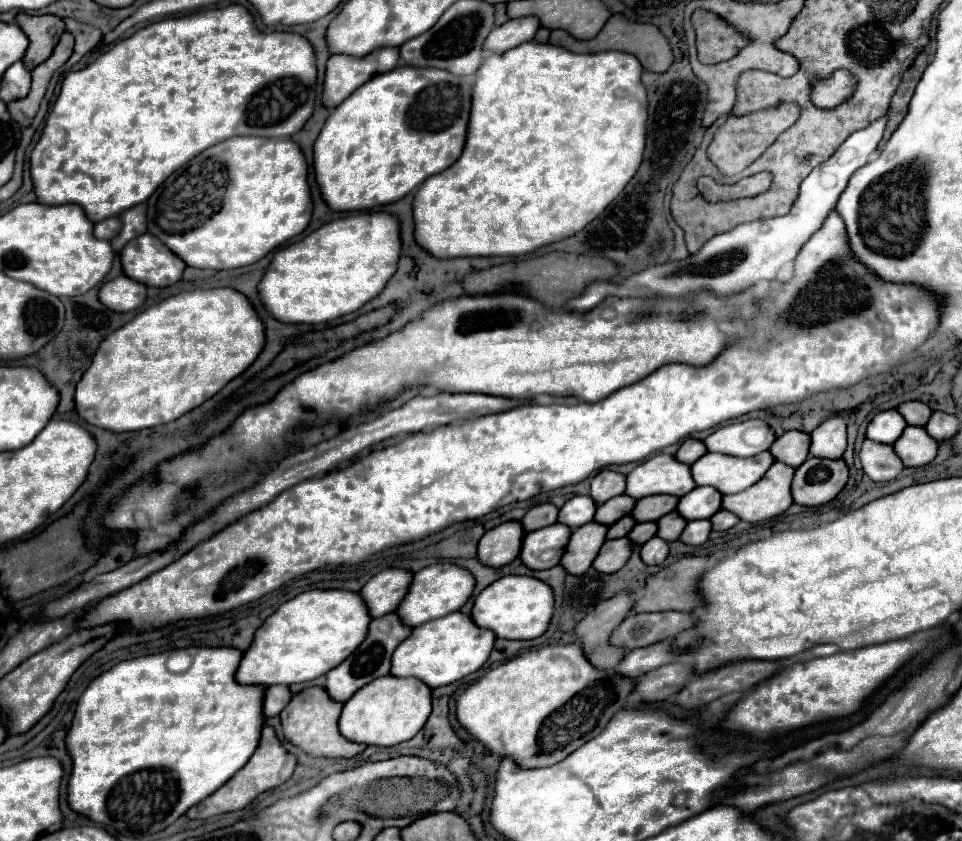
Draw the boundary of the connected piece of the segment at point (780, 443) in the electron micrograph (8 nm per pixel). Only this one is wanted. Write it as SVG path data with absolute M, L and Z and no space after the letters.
M791 430L773 442L771 454L775 456L775 460L797 468L809 456L809 448L811 448L811 436L807 432Z

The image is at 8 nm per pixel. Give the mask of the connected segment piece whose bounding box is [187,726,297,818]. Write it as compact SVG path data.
M265 726L263 732L261 732L261 742L255 750L255 754L249 758L249 762L227 782L223 784L217 792L213 792L209 798L205 798L203 802L195 804L187 816L189 818L209 818L209 816L215 816L215 814L223 814L223 812L233 812L233 810L241 810L245 808L253 798L257 798L261 792L269 790L269 788L275 788L279 784L283 784L295 770L297 766L297 756L287 752L283 748L283 744L279 742L275 730L271 726Z

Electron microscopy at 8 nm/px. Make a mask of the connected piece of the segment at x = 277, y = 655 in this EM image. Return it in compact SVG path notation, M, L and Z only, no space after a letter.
M307 590L281 604L255 632L251 648L237 670L243 684L299 684L319 678L337 668L367 638L371 616L359 592L351 590Z

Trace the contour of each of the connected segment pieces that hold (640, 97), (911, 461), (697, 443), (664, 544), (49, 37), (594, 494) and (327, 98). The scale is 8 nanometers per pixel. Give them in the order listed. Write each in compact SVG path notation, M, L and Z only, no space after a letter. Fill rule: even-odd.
M531 40L527 44L519 44L507 52L493 52L489 56L485 56L481 68L479 68L479 74L477 74L477 82L475 82L475 88L473 88L473 108L471 108L471 128L469 128L469 134L467 134L467 144L463 148L463 154L461 158L449 166L447 170L427 178L419 190L415 192L415 200L413 200L413 216L415 216L415 240L427 250L431 252L433 256L437 258L457 258L457 256L521 256L521 254L529 254L533 250L537 250L539 246L545 246L545 244L551 244L551 242L557 242L557 240L563 240L579 230L583 230L591 220L595 220L595 216L599 216L625 188L625 184L637 174L641 162L643 162L643 148L645 148L645 136L647 136L647 92L643 88L643 82L641 82L641 72L643 72L643 66L639 64L639 60L633 56L633 54L627 54L627 52L617 52L617 50L605 50L605 52L597 52L597 54L575 54L575 52L569 52L567 48L563 46L557 46L557 44L551 44L551 42L537 42L537 40Z
M907 426L893 448L905 466L925 466L937 454L937 440L921 426Z
M689 438L689 440L685 440L685 442L681 444L677 456L679 456L679 460L683 460L685 464L693 464L693 462L697 462L697 460L699 460L703 454L707 454L707 452L709 452L709 450L707 450L707 446L705 446L701 440Z
M659 536L651 538L651 542L647 542L647 544L641 546L641 558L649 566L663 564L667 556L669 556L669 542L663 540L663 538L659 538Z
M19 12L15 16L15 22L29 38L29 48L23 56L23 64L27 70L33 70L37 64L41 64L43 60L47 60L51 56L55 44L59 42L59 38L65 30L63 20L57 16L51 16L51 14L33 16L33 14Z
M601 470L591 480L591 498L597 504L603 504L613 496L623 494L625 488L627 488L627 476L625 474L619 474L615 470Z
M385 46L377 48L367 56L349 56L349 54L333 54L327 60L325 74L325 92L323 102L329 108L339 106L359 84L365 84L371 76L379 72L389 72L399 64L399 48Z

